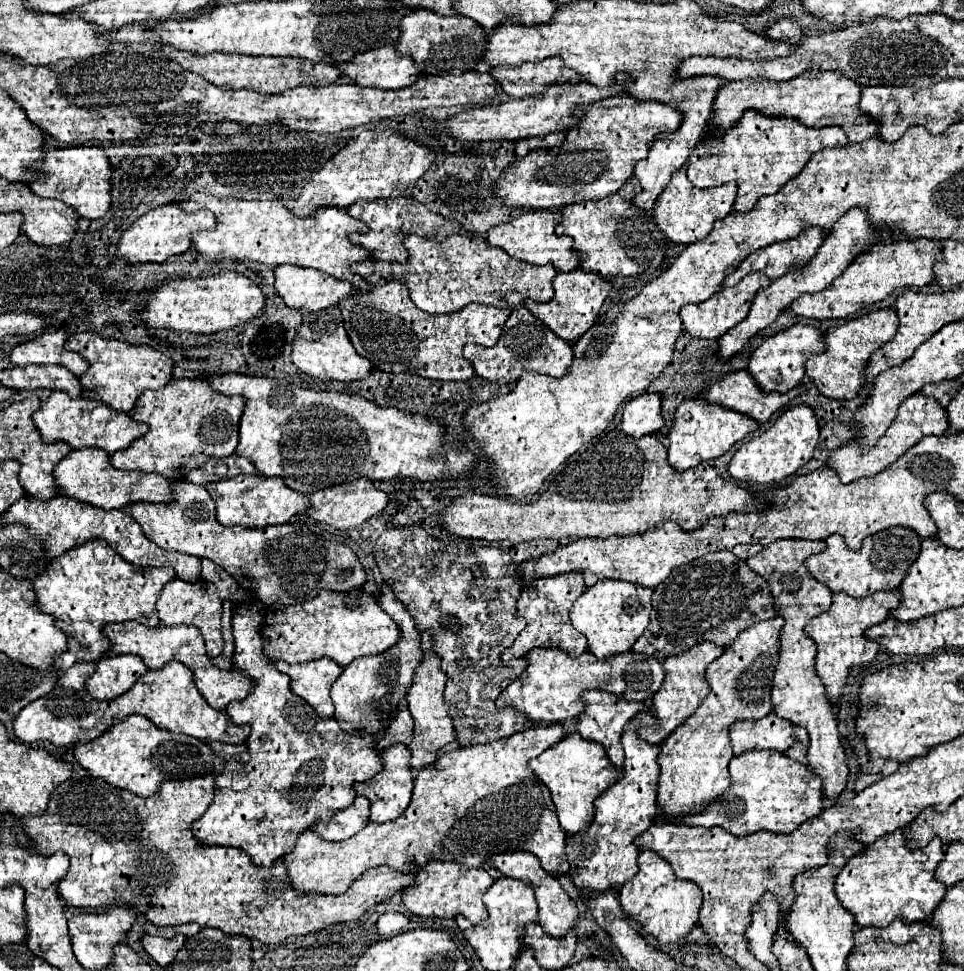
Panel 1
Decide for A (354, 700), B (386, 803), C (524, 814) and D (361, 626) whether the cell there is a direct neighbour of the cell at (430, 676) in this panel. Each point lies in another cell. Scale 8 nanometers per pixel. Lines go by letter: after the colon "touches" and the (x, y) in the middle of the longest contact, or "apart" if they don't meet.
A: touches (416, 666)
B: touches (410, 758)
C: touches (428, 765)
D: apart

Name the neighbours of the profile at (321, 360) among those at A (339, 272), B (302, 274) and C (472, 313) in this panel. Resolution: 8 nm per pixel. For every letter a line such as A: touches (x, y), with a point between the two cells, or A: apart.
A: apart
B: touches (321, 309)
C: touches (350, 340)

